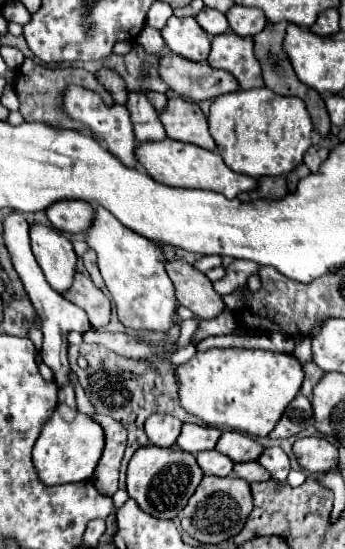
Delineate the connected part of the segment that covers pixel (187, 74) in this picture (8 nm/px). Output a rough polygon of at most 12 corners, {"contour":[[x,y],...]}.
{"contour":[[175,53],[159,73],[195,103],[239,89],[237,79]]}

